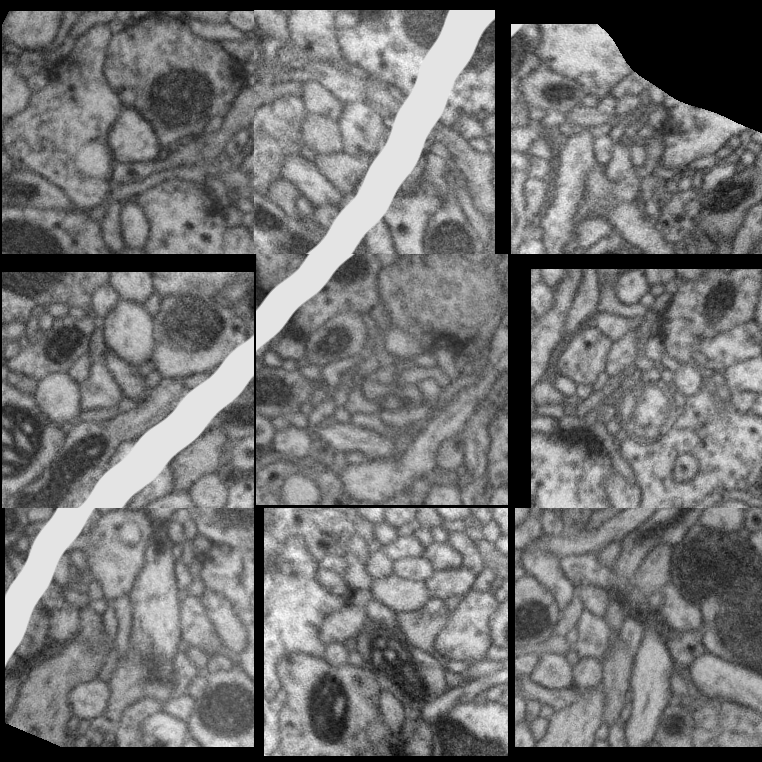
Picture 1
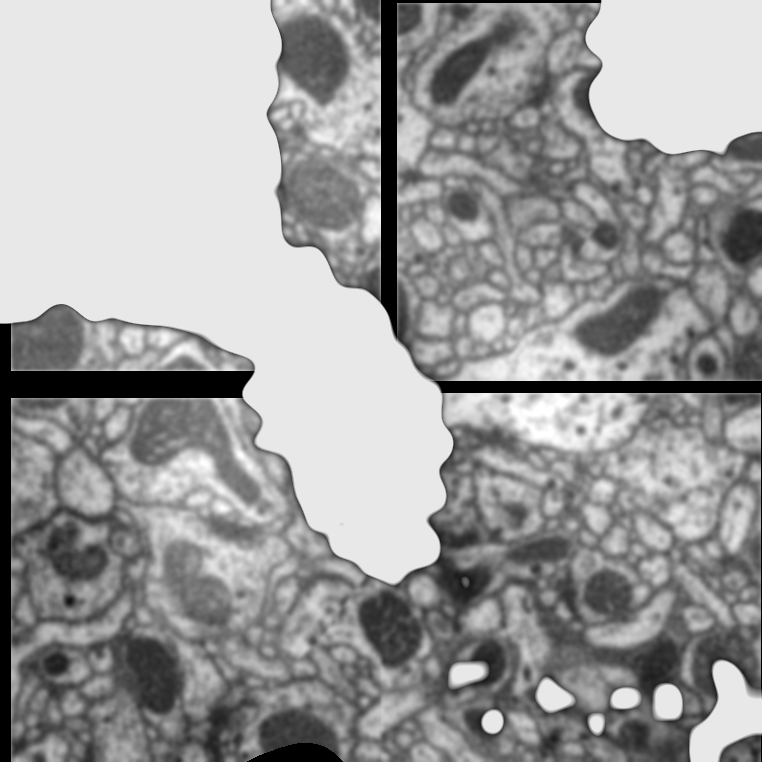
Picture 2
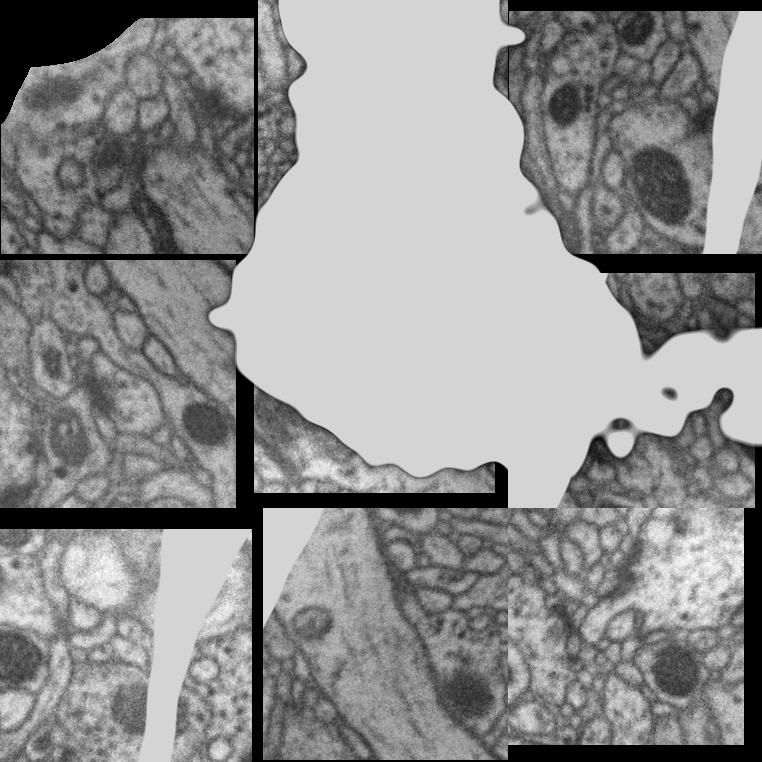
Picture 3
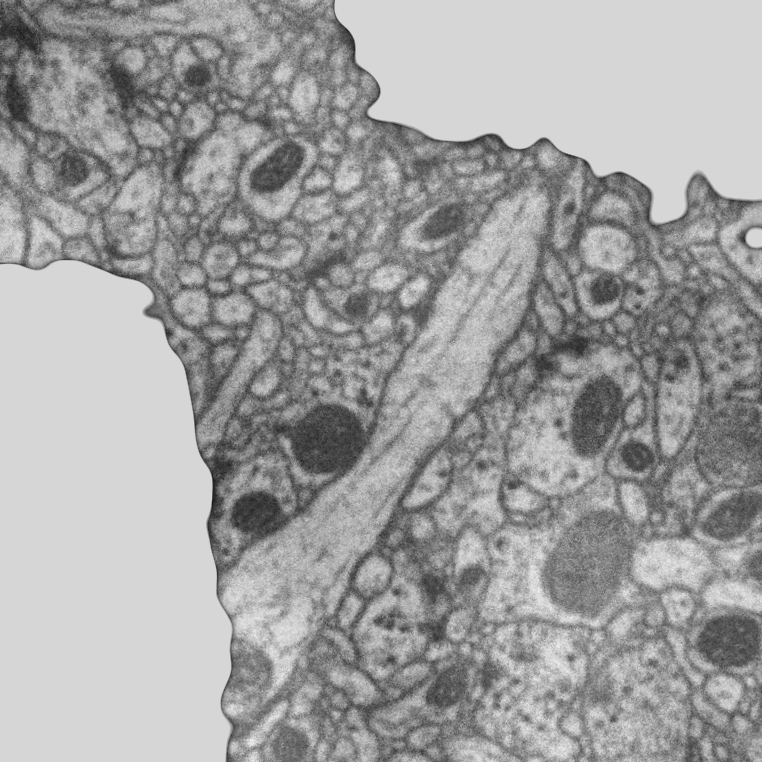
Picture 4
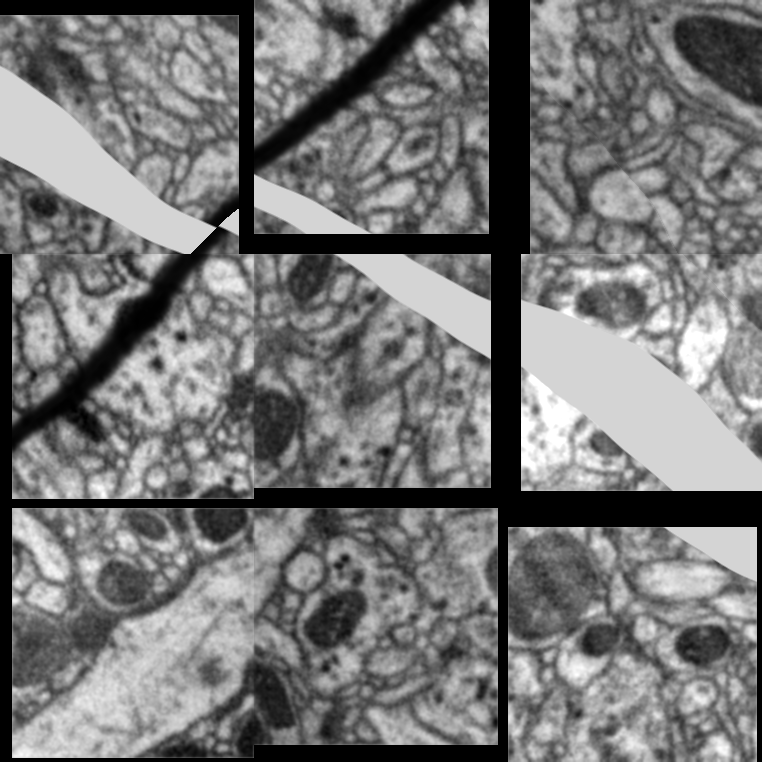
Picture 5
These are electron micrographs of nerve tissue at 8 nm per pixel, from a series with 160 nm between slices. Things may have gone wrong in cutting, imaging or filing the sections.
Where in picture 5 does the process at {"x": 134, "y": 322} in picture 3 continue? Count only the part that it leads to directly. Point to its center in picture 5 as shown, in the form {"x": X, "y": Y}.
{"x": 305, "y": 572}

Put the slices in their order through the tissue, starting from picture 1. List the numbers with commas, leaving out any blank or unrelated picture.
1, 2, 5, 4, 3

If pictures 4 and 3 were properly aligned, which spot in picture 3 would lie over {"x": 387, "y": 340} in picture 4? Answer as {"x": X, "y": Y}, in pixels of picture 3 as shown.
{"x": 414, "y": 599}

